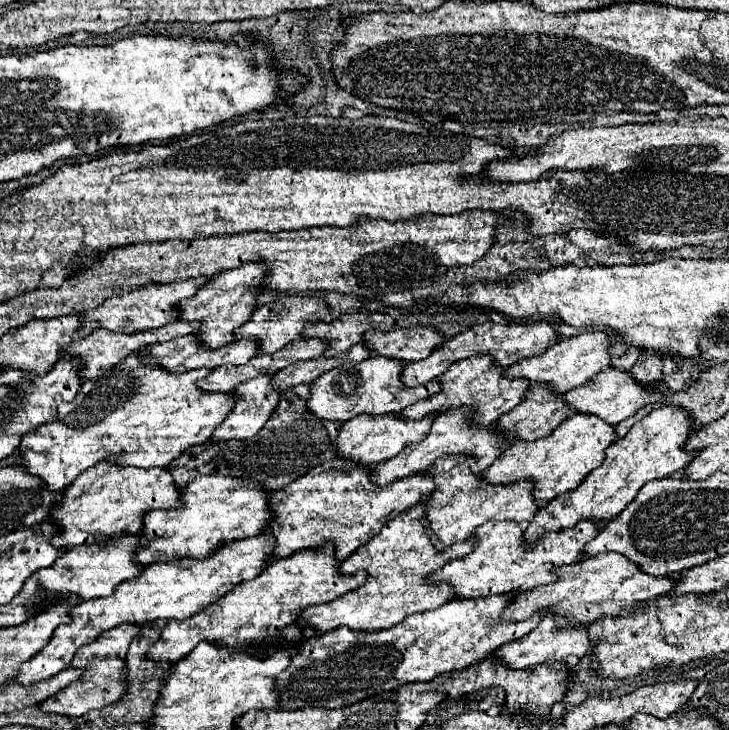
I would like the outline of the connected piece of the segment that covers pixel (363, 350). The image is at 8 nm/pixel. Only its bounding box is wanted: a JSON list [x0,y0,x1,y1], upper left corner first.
[346,343,374,362]

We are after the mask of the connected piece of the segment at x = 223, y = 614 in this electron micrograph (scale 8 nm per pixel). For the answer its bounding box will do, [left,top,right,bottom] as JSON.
[145,548,365,664]

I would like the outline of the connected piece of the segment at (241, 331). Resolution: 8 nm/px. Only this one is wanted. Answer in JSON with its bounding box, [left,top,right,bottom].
[235,296,329,354]

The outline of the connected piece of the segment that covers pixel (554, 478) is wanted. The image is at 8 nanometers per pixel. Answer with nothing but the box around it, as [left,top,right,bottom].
[481,416,615,508]

